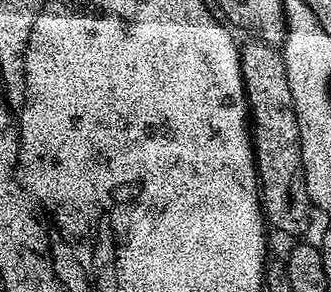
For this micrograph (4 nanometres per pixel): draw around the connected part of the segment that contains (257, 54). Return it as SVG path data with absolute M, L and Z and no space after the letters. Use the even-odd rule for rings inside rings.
M250 40L247 46L241 47L240 53L263 217L271 229L290 232L295 238L300 238L306 235L314 207L304 180L300 128L296 124L292 92L288 89L288 72L279 49L267 42Z

